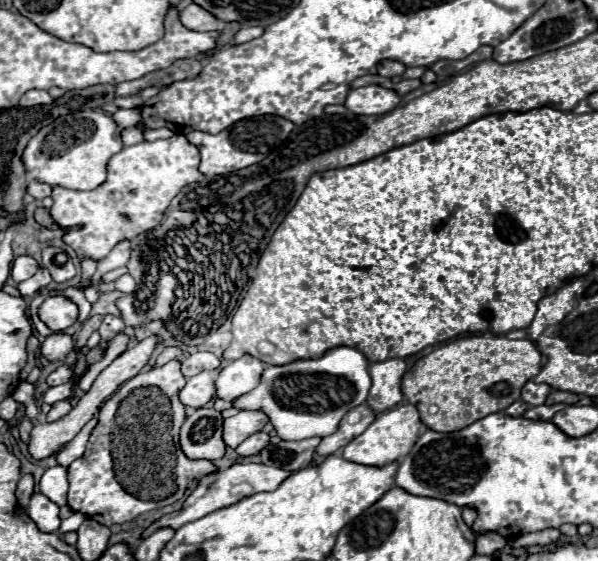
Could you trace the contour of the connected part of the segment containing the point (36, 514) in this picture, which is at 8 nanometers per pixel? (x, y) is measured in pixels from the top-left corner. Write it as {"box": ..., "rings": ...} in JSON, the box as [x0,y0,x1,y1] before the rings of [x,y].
{"box":[27,493,61,533],"rings":[[[33,493],[29,507],[27,507],[27,515],[35,521],[35,525],[45,531],[45,533],[55,533],[61,525],[59,519],[59,505],[55,505],[49,497],[45,497],[43,493]]]}

